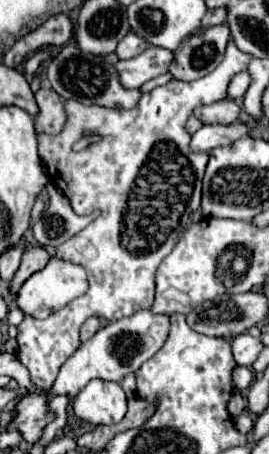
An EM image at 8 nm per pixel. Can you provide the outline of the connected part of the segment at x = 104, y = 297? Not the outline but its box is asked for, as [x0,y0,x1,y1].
[17,39,251,391]

